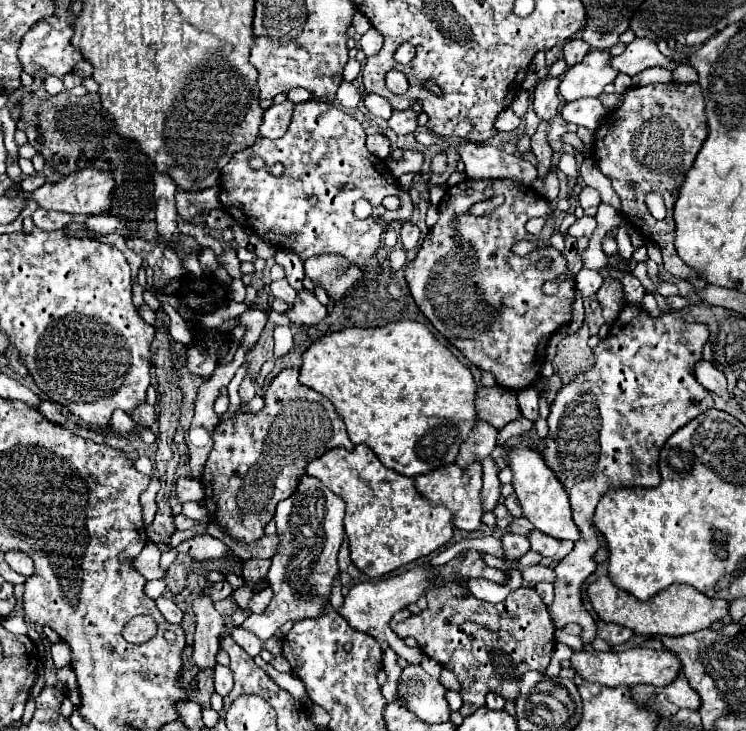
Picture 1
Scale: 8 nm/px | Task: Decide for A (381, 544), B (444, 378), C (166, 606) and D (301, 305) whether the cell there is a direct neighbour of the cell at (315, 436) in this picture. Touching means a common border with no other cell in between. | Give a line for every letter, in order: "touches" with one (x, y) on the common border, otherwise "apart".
A: touches (326, 452)
B: touches (329, 402)
C: apart
D: apart

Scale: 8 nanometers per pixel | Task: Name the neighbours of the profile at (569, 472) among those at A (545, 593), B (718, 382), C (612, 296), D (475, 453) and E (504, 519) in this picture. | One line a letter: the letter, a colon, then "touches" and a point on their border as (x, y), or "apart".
A: touches (554, 595)
B: touches (699, 381)
C: touches (618, 314)
D: apart
E: apart

